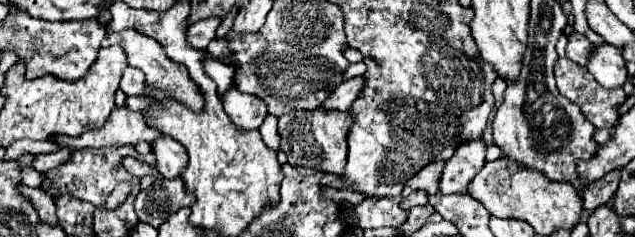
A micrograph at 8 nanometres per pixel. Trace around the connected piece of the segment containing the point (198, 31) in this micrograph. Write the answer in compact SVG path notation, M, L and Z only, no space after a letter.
M208 17L202 21L196 21L188 27L188 41L196 49L206 49L206 45L216 37L216 27L220 25L220 17Z

